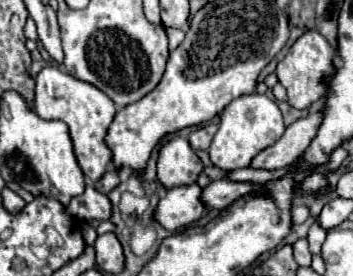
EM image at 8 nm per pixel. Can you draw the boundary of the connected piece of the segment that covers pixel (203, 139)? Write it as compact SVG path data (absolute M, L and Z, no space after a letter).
M208 124L208 126L202 126L202 128L194 130L194 132L188 136L190 146L192 146L194 150L208 150L208 146L210 146L216 130L218 130L218 128L216 128L214 124Z

